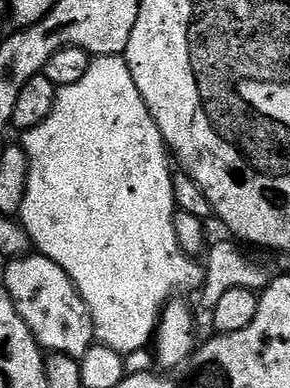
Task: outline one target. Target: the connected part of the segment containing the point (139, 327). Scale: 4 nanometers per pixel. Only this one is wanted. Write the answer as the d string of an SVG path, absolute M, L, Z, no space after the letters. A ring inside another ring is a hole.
M101 55L93 58L81 79L74 81L74 85L66 85L57 90L54 109L50 113L50 117L46 117L46 121L42 121L42 125L23 132L22 139L24 139L22 140L23 149L28 155L30 173L26 185L26 201L22 201L22 209L18 213L19 222L29 239L32 240L33 248L39 254L50 257L50 261L62 265L62 269L68 274L70 281L74 281L82 301L86 301L86 305L90 309L90 317L96 330L95 342L97 344L108 346L123 357L134 353L134 351L147 348L155 336L160 314L168 305L171 297L178 297L181 296L178 295L180 293L194 291L203 281L202 305L206 311L210 311L214 305L218 305L219 298L230 289L246 288L248 291L258 293L268 286L270 274L268 275L267 269L260 267L246 257L236 247L238 245L235 242L232 242L232 244L228 241L220 241L212 249L210 247L207 250L206 256L208 255L208 259L206 261L205 279L201 267L192 260L195 258L182 251L175 223L177 206L174 201L174 185L172 184L174 171L173 168L168 168L168 159L170 163L168 144L164 142L162 133L158 129L150 109L146 109L146 101L142 101L142 93L138 93L138 85L134 85L134 77L130 77L128 62L123 55Z

